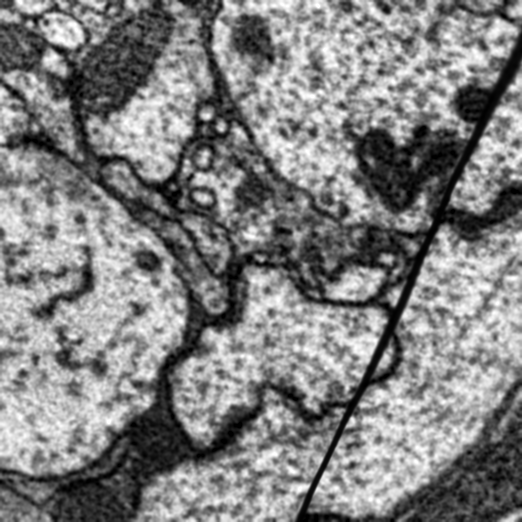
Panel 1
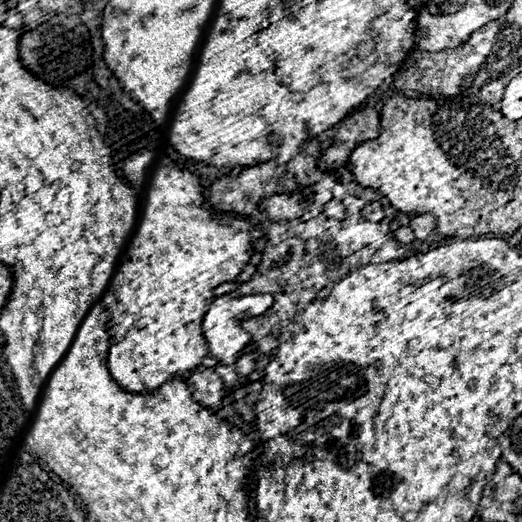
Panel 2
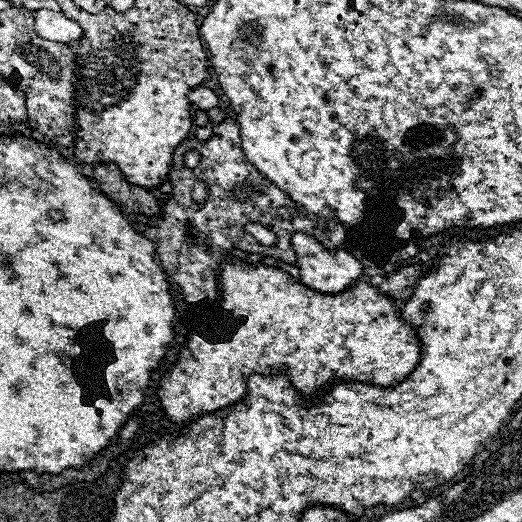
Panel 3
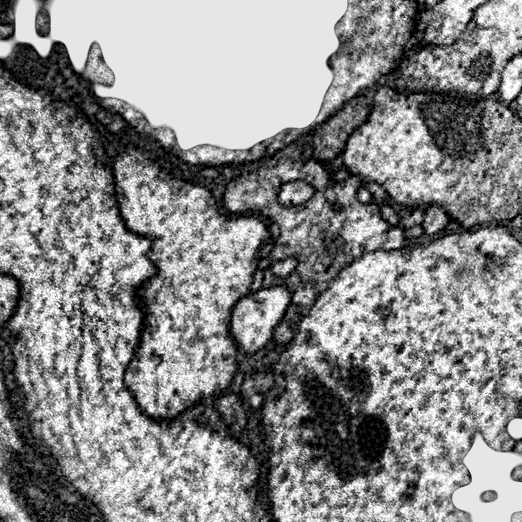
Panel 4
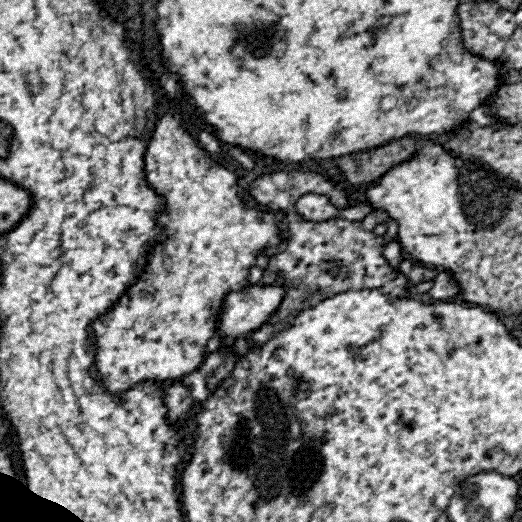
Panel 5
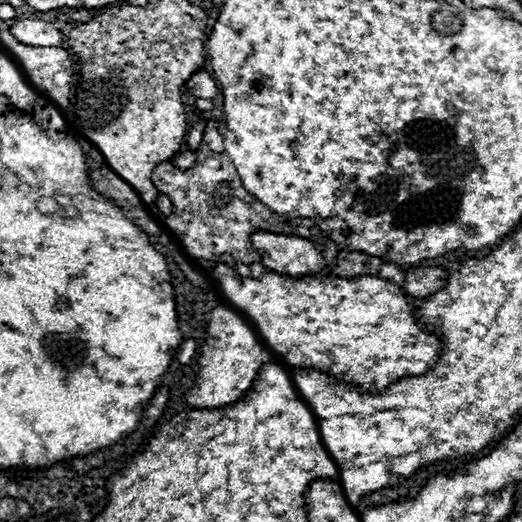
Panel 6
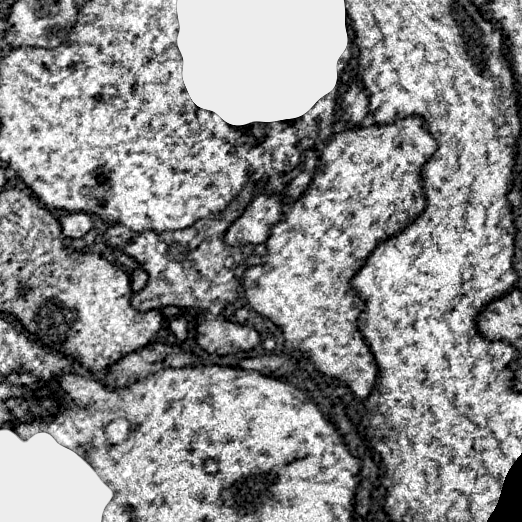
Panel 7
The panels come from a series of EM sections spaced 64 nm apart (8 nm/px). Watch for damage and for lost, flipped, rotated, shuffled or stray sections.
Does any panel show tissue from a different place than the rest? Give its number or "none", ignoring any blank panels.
none

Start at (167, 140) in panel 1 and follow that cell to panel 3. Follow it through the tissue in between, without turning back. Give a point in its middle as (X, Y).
(133, 110)

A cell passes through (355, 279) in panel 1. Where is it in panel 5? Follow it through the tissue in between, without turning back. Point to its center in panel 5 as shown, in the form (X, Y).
(241, 310)

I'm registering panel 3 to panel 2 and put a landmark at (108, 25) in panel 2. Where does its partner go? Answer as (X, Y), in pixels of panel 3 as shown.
(47, 469)

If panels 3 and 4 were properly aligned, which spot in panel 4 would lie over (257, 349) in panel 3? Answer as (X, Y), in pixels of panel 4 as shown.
(174, 249)

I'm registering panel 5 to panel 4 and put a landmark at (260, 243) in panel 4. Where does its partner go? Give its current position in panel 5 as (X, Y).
(266, 243)

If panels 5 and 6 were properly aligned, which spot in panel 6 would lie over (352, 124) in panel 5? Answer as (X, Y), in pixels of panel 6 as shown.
(105, 233)

